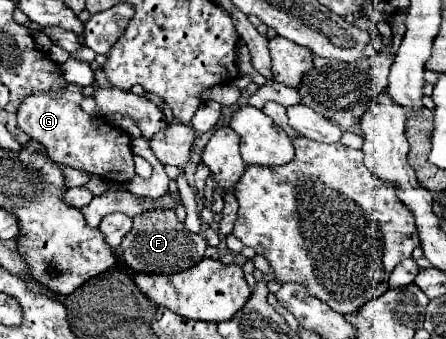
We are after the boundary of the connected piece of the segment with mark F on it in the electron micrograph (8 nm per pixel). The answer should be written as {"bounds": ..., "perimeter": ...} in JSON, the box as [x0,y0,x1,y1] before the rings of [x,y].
{"bounds":[119,210,205,274],"perimeter":[[[147,210],[133,218],[133,228],[123,238],[119,252],[133,272],[143,274],[175,274],[193,268],[205,256],[205,238],[185,230],[173,210]]]}

